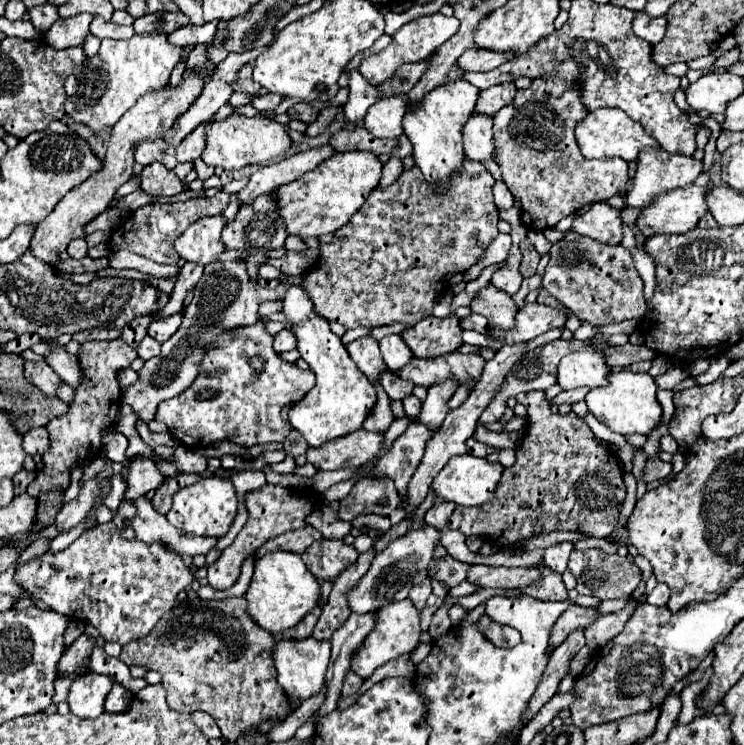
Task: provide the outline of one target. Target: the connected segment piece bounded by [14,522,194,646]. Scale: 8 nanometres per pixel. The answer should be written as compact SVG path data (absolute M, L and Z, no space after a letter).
M108 522L84 532L78 540L74 540L66 550L58 554L46 552L44 556L18 566L14 578L32 598L42 600L50 610L82 620L84 624L92 624L108 642L126 646L136 638L146 638L154 630L156 622L160 622L160 618L168 610L172 610L172 606L176 606L176 594L192 584L194 574L186 568L180 556L168 552L164 546L146 546L138 540L126 540L120 536L116 526Z

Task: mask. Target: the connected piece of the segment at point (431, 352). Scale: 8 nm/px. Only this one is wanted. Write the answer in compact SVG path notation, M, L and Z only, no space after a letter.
M458 316L422 318L418 324L402 332L404 342L416 358L436 358L448 352L456 352L462 346L462 326Z

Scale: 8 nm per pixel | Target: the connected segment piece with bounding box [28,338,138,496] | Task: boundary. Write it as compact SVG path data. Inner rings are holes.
M120 338L110 340L110 342L84 342L82 344L82 348L78 352L78 360L80 360L80 366L86 376L74 394L70 412L50 420L46 426L52 446L42 456L44 468L36 474L34 482L28 486L30 496L40 496L44 492L58 492L58 490L68 488L70 486L70 466L84 464L92 456L96 456L96 452L102 450L102 436L108 428L114 426L114 420L118 414L118 402L122 398L122 390L118 386L116 374L118 374L118 370L128 368L136 356L138 356L136 350Z

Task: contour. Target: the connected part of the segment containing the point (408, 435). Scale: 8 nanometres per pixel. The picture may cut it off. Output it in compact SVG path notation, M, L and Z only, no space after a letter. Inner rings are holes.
M412 418L408 422L406 432L394 440L392 450L388 450L388 454L376 462L370 474L392 478L402 498L408 498L410 476L416 472L416 466L420 464L430 434L432 432L426 426L422 426L418 418Z

